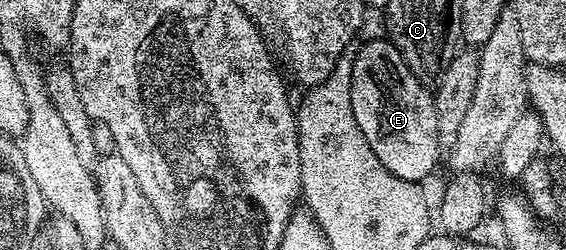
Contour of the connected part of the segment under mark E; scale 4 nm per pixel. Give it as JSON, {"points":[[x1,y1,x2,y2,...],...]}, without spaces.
{"points":[[384,38,372,40,357,51,352,67,352,114,365,143,381,166,399,180,420,184,435,170,436,159,442,156,436,111,432,96,424,93,427,91,417,81,400,77,392,69,387,60,388,52,390,44]]}

